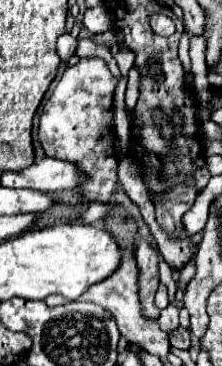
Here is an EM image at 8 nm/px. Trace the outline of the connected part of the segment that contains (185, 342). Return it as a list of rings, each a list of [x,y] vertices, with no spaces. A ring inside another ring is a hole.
[[[179,326],[176,330],[169,334],[169,342],[171,346],[188,350],[191,346],[191,337],[189,330],[187,328]]]

